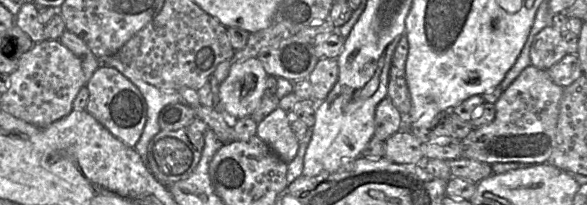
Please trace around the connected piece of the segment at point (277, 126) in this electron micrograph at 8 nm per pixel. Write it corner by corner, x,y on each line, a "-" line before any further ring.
280,107
258,123
256,135
285,163
296,156
299,141
291,129
291,115

